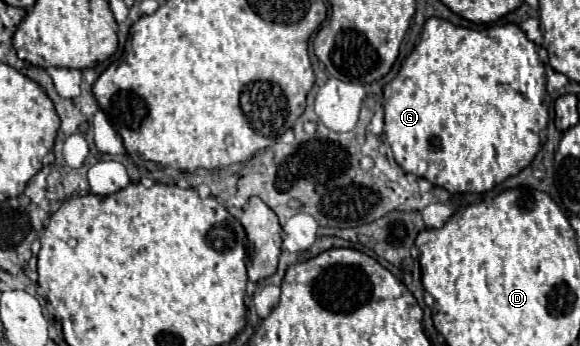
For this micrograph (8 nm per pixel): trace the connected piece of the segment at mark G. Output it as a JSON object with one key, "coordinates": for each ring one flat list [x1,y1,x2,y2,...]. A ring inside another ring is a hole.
{"coordinates":[[431,17,427,19,423,33,421,33,421,41,417,43,417,47,411,51,411,55,405,59,399,75,385,85,383,89,385,95,385,139,391,145,395,163,405,169,407,173,413,173,417,177,425,177,427,181,431,181,437,187,447,189,449,193,485,193,489,189,493,189,497,183,505,181,511,175,517,175,519,171,523,171,537,155,537,151,541,149,541,133,545,131,545,121,549,119,549,109,545,105,545,67,539,61,539,53,537,53,537,45,533,41,529,41,525,37,525,33,519,29,519,25,515,23,503,23,503,25,489,25,481,31,477,29,465,29,465,27,455,27,453,23,445,21,445,19,437,19]]}

